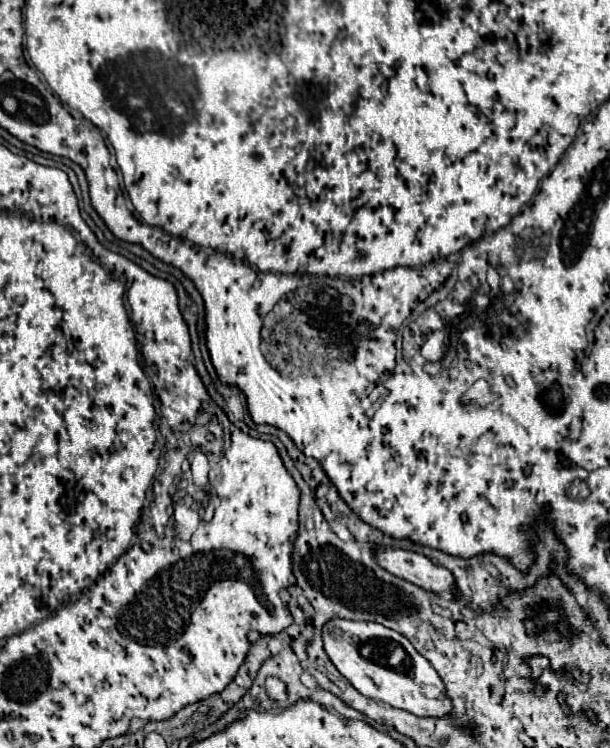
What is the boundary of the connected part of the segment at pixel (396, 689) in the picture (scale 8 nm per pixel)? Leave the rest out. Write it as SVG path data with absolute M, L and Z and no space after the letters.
M331 619L323 625L321 637L331 663L361 695L415 715L441 717L451 711L451 701L445 697L445 687L437 671L397 631L371 621Z

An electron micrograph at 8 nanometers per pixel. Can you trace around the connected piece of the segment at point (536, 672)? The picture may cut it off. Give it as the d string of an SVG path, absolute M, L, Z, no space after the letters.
M539 653L527 655L527 657L525 657L525 665L531 669L531 681L535 681L535 683L539 681L539 677L543 675L545 669L551 669L547 655L539 655Z

